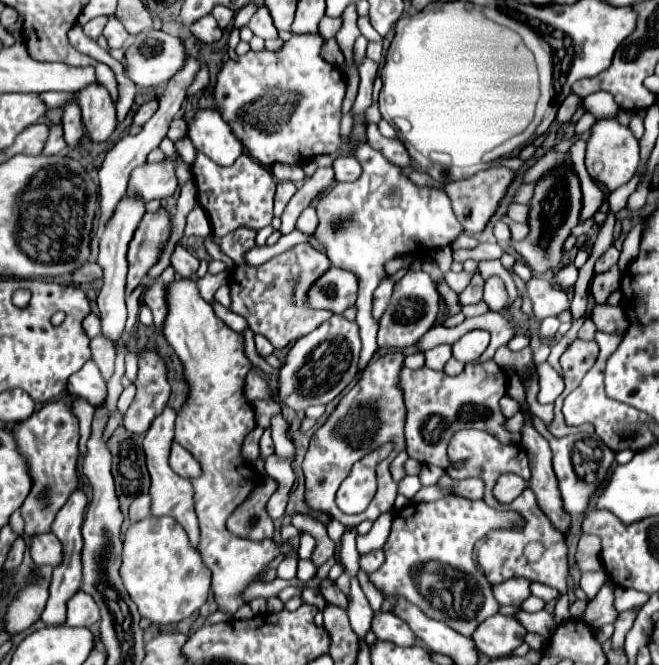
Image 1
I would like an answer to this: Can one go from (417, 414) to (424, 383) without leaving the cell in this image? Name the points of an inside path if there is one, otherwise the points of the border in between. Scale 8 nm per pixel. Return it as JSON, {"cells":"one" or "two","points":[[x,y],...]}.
{"cells":"one","points":[[414,398]]}

